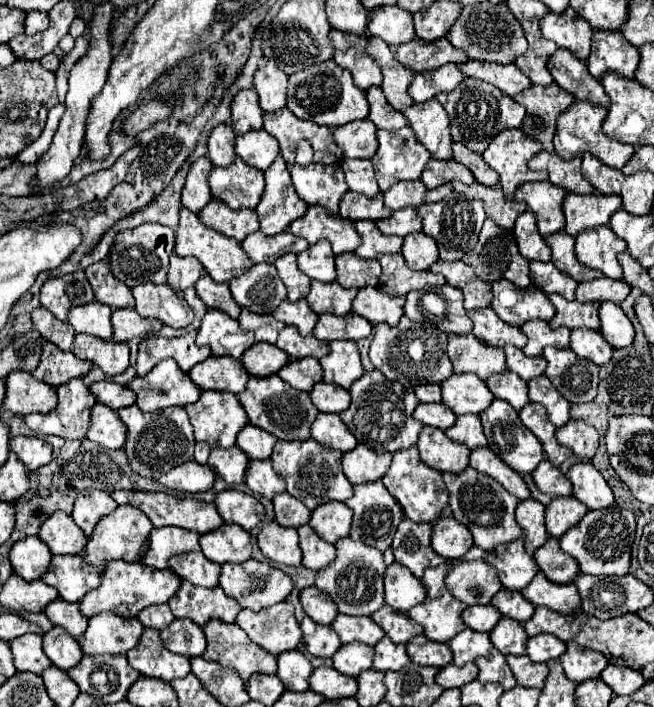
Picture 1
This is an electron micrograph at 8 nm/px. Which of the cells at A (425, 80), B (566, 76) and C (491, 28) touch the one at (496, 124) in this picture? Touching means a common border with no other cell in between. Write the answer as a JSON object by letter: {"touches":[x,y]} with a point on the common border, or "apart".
{"A":{"touches":[455,86]},"B":"apart","C":"apart"}

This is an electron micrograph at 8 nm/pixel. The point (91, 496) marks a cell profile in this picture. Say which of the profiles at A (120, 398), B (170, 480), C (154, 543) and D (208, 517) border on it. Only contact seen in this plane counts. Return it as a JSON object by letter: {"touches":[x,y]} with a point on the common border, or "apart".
{"A":"apart","B":"apart","C":"apart","D":{"touches":[114,500]}}

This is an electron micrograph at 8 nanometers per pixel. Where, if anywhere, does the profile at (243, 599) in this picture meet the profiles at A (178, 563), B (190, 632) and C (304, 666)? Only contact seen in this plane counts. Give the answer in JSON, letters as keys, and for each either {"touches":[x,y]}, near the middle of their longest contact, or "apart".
{"A":{"touches":[218,576]},"B":"apart","C":"apart"}

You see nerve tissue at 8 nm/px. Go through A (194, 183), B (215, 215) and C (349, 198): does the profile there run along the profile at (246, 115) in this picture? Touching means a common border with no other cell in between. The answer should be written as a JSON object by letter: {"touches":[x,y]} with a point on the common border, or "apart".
{"A":"apart","B":"apart","C":"apart"}

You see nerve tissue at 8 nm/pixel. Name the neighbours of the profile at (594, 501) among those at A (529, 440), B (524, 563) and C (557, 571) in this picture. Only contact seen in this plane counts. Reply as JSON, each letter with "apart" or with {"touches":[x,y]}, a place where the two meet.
{"A":"apart","B":"apart","C":"apart"}

